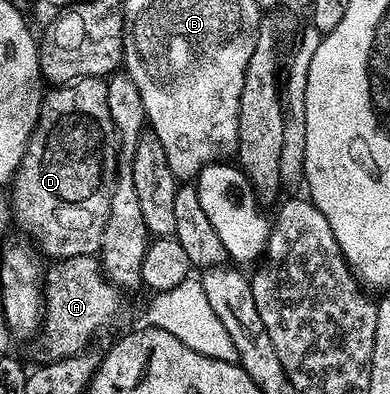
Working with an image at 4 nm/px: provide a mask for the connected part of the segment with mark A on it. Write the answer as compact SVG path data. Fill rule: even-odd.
M95 256L65 257L52 263L42 281L44 311L42 333L53 341L52 349L57 358L76 357L116 317L120 309L121 290L104 275Z

